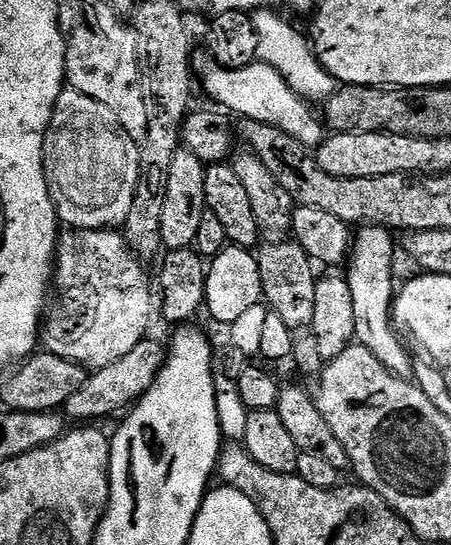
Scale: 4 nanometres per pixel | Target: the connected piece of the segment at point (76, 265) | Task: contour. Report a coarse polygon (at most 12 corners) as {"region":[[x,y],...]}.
{"region":[[116,229],[65,233],[50,354],[96,372],[146,341],[155,290]]}

